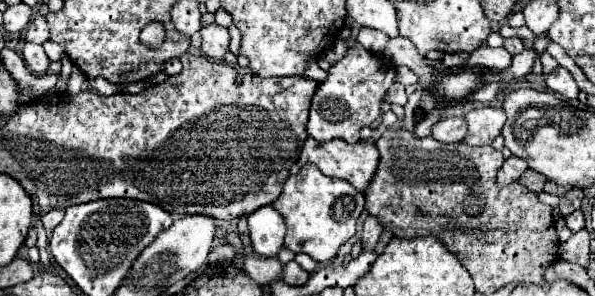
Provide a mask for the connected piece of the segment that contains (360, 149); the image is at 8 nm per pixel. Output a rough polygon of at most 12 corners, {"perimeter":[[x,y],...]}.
{"perimeter":[[308,138],[298,164],[366,192],[380,154],[374,142]]}

